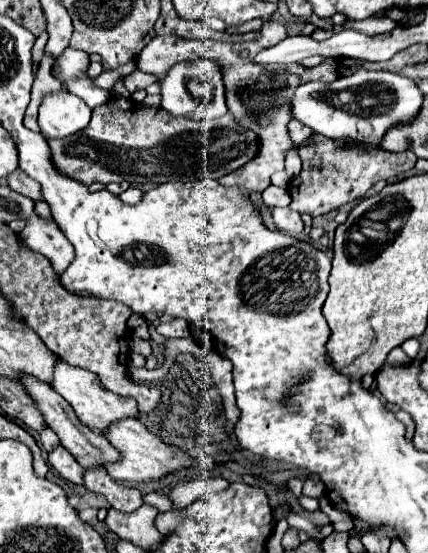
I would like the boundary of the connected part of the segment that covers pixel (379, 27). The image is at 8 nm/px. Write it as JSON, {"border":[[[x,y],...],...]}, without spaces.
{"border":[[[367,18],[363,22],[351,22],[351,20],[345,20],[345,28],[347,30],[357,30],[357,32],[363,32],[363,34],[387,34],[391,32],[393,28],[397,26],[397,22],[389,20],[389,18]]]}

